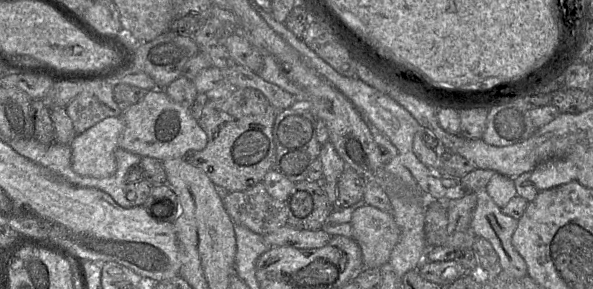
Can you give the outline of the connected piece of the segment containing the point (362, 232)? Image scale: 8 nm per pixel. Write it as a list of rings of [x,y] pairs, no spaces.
[[[366,204],[354,211],[350,224],[351,238],[362,252],[363,268],[380,268],[389,262],[400,236],[392,213]]]

